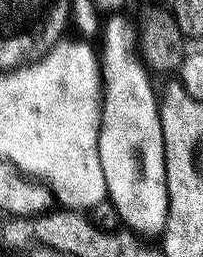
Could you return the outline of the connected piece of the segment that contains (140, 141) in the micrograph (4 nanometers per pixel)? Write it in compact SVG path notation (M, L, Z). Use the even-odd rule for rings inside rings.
M110 16L101 31L103 45L99 47L99 66L103 97L107 99L105 119L99 127L101 173L108 202L115 205L122 224L142 237L150 237L161 235L171 223L165 141L159 97L156 90L153 91L148 70L136 53L136 26L121 17Z

